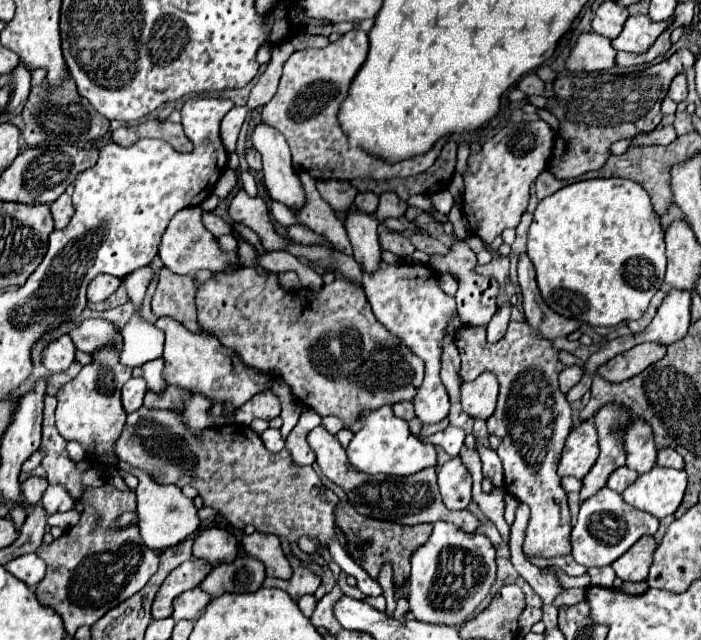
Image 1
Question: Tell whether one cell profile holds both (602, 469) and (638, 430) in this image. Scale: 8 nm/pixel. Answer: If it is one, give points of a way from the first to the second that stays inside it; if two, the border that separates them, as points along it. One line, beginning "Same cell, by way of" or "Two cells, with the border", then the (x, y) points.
Two cells, with the border (625, 465), (626, 451), (624, 450), (623, 445), (623, 435), (624, 428), (627, 427), (627, 425), (630, 423), (632, 416)

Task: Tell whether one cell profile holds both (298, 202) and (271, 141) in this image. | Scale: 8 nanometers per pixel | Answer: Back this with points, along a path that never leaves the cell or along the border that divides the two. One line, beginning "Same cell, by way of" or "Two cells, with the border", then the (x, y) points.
Same cell, by way of (282, 192)

